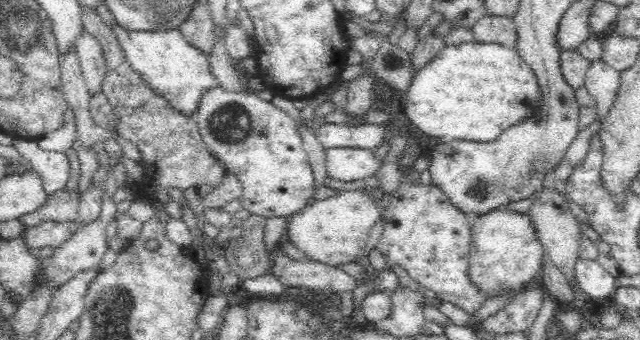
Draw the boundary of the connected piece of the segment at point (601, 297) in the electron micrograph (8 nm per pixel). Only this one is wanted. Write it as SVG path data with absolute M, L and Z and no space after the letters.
M585 256L576 261L579 265L579 282L582 291L590 295L590 299L605 304L612 300L616 291L616 277L598 260L590 260Z

